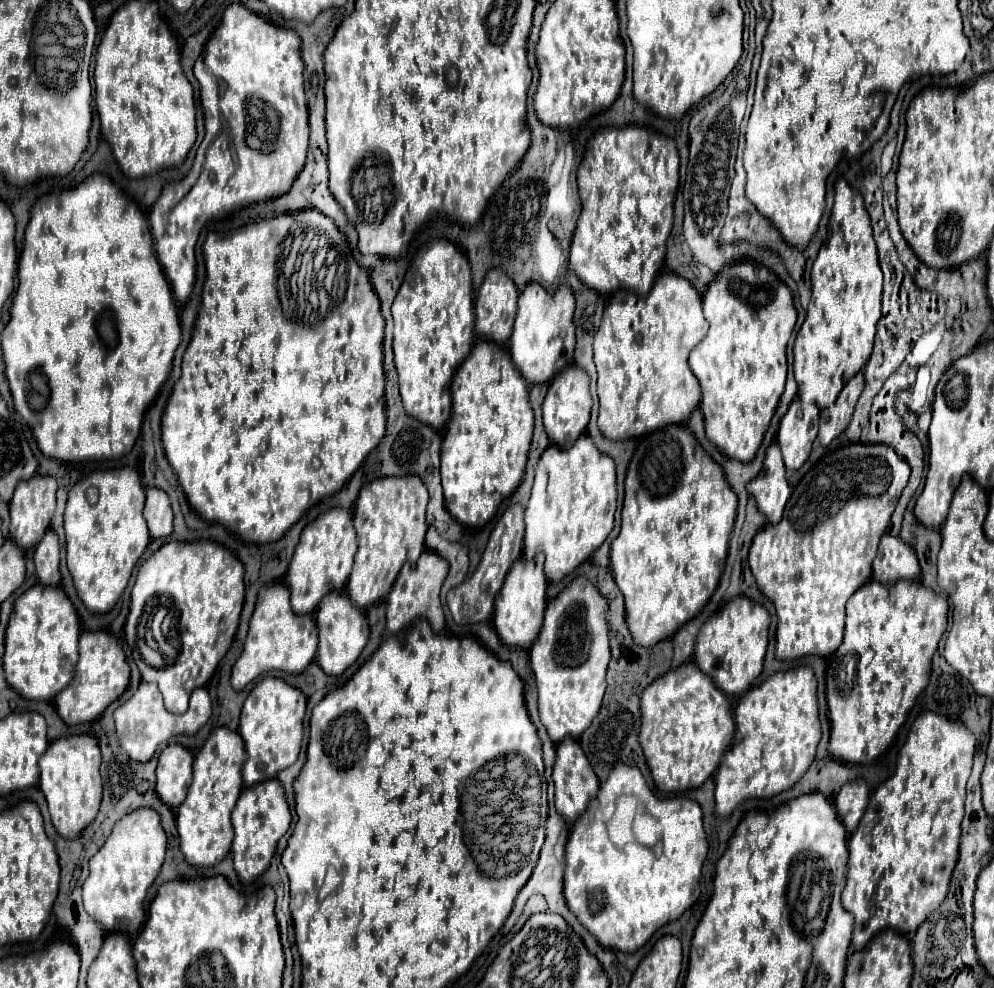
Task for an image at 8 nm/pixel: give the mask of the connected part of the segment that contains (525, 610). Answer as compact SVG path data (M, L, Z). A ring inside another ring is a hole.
M535 554L531 560L519 556L509 568L505 582L495 598L493 626L507 646L529 648L533 638L537 638L537 630L541 628L541 618L547 606L547 578L543 572L543 554Z

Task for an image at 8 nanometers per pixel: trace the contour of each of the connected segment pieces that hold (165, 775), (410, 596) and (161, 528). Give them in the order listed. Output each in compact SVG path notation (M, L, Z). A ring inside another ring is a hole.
M169 744L159 754L157 794L171 808L177 808L185 800L191 782L191 768L193 768L193 756L181 744Z
M423 550L423 554L419 556L419 560L415 564L405 562L405 566L401 568L401 572L387 596L387 630L399 632L413 618L423 616L429 620L429 624L435 632L441 632L445 626L445 616L443 616L439 594L441 594L441 586L447 578L447 572L449 572L449 564L445 562L445 558L441 558L433 550Z
M161 488L145 490L145 520L151 538L167 538L173 532L173 510L169 496Z

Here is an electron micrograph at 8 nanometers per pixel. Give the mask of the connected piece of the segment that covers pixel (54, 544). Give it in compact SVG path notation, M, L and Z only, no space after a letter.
M49 528L41 542L35 548L35 570L39 576L39 582L45 586L57 586L61 580L59 574L59 554L61 554L61 544L57 534Z

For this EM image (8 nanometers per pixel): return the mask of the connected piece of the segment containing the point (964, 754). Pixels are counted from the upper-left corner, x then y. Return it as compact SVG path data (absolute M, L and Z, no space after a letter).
M923 712L913 722L909 736L899 750L893 776L875 790L857 830L849 838L849 872L841 904L855 916L851 942L855 950L861 950L883 928L913 934L917 926L921 926L921 922L925 922L925 918L945 900L959 854L965 784L971 774L973 754L975 736L963 722L949 720L935 712Z

